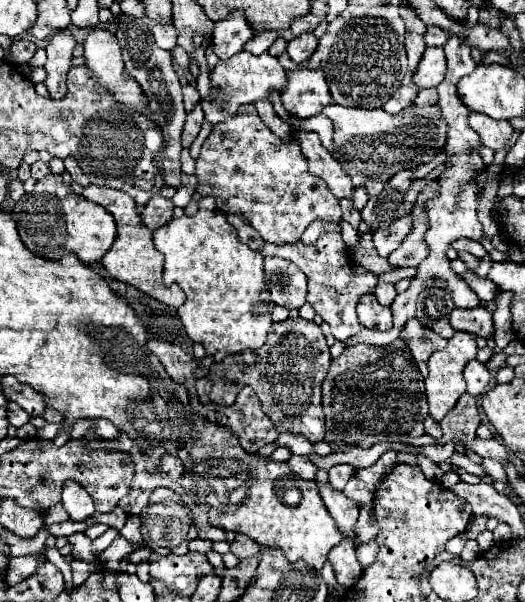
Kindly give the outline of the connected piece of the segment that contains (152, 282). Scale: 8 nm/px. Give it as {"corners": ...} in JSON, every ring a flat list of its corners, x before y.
{"corners":[[87,186,81,196,85,196,85,200,89,200,89,202,103,206,115,218,115,224,117,224,115,242,109,248,109,252,101,258,101,264,109,272,109,276,115,280,127,282,127,284,135,286,137,290,143,290,147,296,155,298,161,304,179,308,185,302,185,292,177,284,173,284,173,286,163,284,163,280,161,280,161,276,163,276,163,254,159,254,155,250,153,240,151,240,151,230,145,228,145,224,141,222,141,216,137,212,133,198,127,192,113,190,113,188,99,188,99,186]]}

